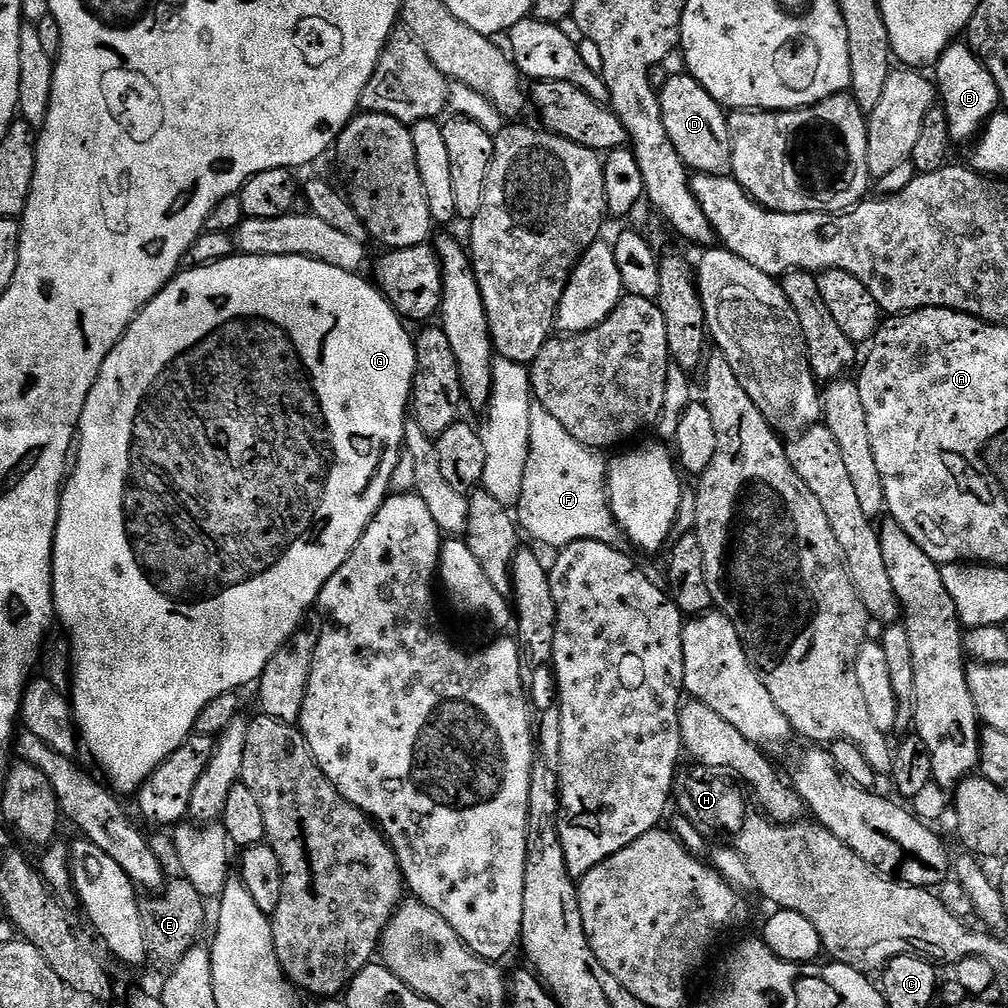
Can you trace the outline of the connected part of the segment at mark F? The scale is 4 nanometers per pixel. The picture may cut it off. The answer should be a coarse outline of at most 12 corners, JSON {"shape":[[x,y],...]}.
{"shape":[[533,403],[519,527],[619,545],[608,464]]}

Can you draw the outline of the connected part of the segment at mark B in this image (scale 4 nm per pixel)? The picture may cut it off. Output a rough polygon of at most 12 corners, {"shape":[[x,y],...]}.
{"shape":[[954,42],[934,65],[957,145],[975,141],[1001,107],[990,70]]}

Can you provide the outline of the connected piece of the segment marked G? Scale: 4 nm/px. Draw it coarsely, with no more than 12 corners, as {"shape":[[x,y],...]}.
{"shape":[[181,270],[86,398],[52,602],[117,793],[390,495],[363,275]]}

